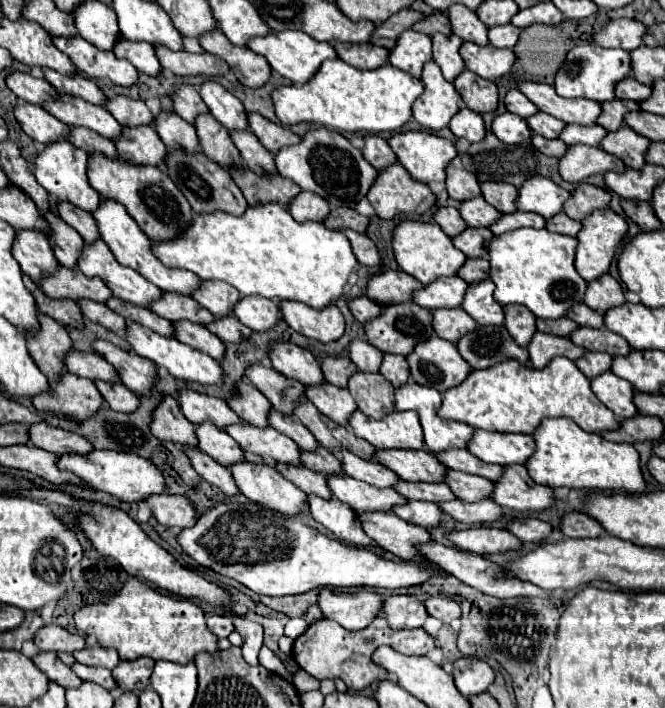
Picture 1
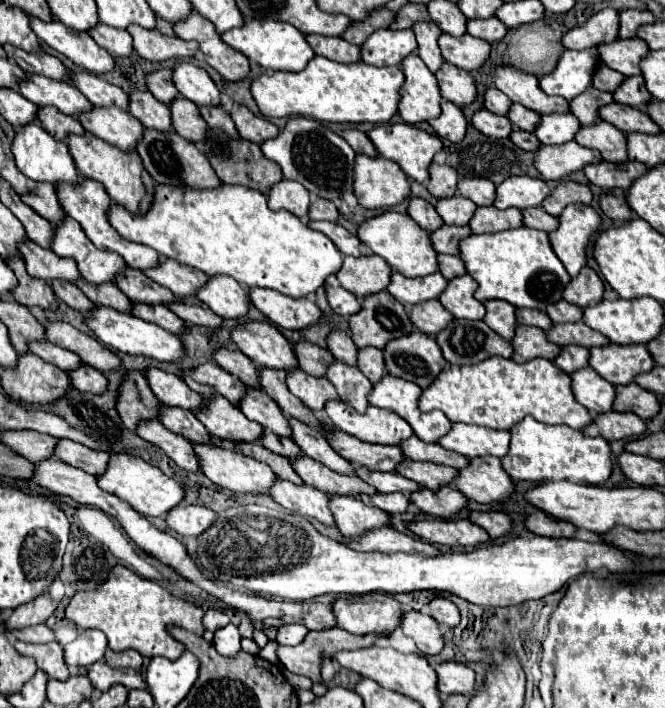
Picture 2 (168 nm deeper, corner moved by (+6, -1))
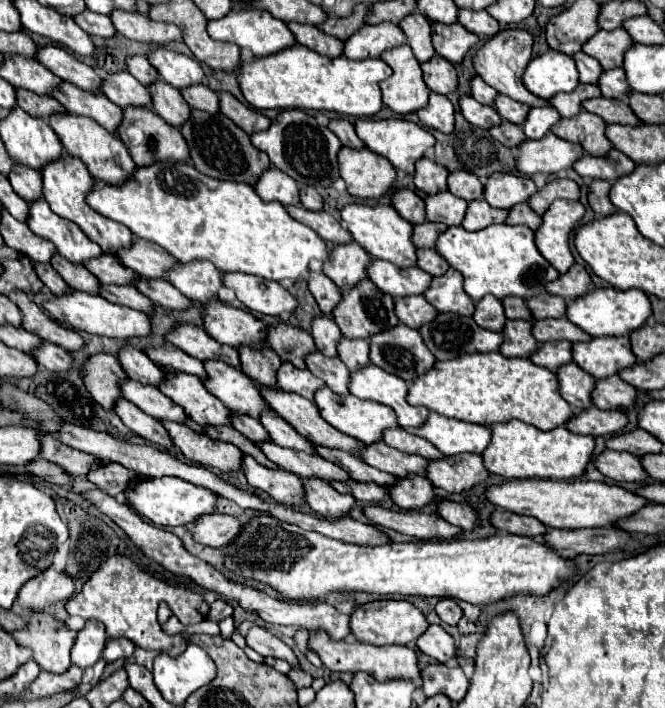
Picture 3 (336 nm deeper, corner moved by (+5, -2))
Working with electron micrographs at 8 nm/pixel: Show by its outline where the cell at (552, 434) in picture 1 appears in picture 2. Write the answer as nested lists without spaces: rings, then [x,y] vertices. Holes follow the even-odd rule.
[[[529,415],[511,429],[509,453],[501,459],[505,471],[515,481],[557,481],[567,479],[573,483],[603,485],[613,473],[611,447],[601,437],[587,437],[567,425],[545,425]]]

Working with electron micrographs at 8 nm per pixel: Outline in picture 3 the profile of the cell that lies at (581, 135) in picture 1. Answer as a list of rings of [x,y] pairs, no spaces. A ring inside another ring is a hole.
[[[536,106],[530,108],[526,120],[522,122],[522,130],[526,138],[542,138],[554,126],[554,122],[558,122],[558,118],[560,116],[552,106]]]

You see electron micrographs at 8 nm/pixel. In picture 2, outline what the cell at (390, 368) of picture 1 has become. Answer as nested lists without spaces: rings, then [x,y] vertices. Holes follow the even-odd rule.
[[[365,347],[359,349],[359,363],[357,367],[367,375],[367,379],[371,383],[381,381],[383,375],[387,375],[387,367],[385,367],[385,357],[381,349],[373,349],[373,347]]]

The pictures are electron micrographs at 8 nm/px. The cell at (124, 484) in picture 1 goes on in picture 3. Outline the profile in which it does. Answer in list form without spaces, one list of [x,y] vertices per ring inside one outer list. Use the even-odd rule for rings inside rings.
[[[158,478],[158,480],[134,480],[126,490],[126,500],[134,506],[134,510],[148,520],[152,520],[158,526],[190,526],[204,514],[216,512],[218,496],[208,488],[198,488],[192,484],[186,484],[178,478]],[[134,486],[134,488],[132,488]]]

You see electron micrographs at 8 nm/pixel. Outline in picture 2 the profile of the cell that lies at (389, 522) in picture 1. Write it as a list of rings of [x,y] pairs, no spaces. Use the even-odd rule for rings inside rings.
[[[329,497],[337,529],[347,537],[361,537],[375,527],[391,527],[389,513],[373,505],[363,505],[359,497]]]

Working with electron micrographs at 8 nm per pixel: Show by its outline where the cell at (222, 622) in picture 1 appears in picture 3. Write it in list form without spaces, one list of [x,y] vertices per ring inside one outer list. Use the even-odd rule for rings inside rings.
[[[214,600],[214,602],[210,604],[208,618],[210,618],[212,622],[216,622],[216,620],[222,620],[222,618],[226,618],[226,616],[232,616],[232,612],[234,612],[234,608],[232,608],[226,600]]]

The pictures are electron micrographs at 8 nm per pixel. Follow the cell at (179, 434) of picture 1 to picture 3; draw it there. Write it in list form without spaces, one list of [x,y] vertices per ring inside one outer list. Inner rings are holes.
[[[94,354],[84,362],[80,376],[92,398],[102,404],[102,408],[112,410],[116,398],[120,398],[116,382],[126,380],[126,374],[122,372],[118,360],[108,354]]]

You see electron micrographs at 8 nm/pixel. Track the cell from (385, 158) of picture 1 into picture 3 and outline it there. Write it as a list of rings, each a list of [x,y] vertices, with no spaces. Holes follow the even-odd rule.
[[[338,118],[338,120],[330,120],[330,124],[328,124],[328,128],[340,138],[340,142],[342,142],[342,146],[348,146],[348,148],[364,148],[364,144],[362,144],[362,140],[356,136],[356,132],[354,132],[354,126],[348,122],[348,120],[342,120],[342,118]]]

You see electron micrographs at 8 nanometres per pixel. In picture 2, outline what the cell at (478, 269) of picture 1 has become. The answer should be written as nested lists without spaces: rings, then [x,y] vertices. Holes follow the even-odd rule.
[[[441,255],[439,257],[439,271],[441,275],[445,275],[445,279],[455,279],[455,277],[461,277],[467,273],[467,267],[463,263],[461,257],[455,257],[455,255]]]

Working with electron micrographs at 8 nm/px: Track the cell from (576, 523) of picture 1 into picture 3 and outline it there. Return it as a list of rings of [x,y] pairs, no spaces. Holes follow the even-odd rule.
[[[494,510],[490,514],[490,524],[498,530],[498,532],[510,532],[510,534],[518,534],[518,536],[528,536],[528,538],[536,538],[542,536],[546,532],[546,526],[540,524],[538,520],[530,518],[530,516],[520,516],[514,512],[506,512],[506,510]]]

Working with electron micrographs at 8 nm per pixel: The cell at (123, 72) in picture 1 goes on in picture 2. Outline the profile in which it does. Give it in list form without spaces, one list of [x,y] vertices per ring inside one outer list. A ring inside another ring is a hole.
[[[31,17],[31,29],[35,31],[35,35],[41,41],[45,41],[55,51],[63,53],[67,59],[71,59],[83,71],[89,71],[95,75],[105,75],[105,73],[113,71],[113,67],[115,67],[115,59],[103,47],[99,47],[91,39],[89,33],[73,31],[59,21],[43,23],[33,17]]]

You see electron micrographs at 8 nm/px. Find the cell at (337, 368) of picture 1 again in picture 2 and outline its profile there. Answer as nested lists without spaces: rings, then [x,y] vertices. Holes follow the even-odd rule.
[[[299,341],[295,345],[295,355],[299,361],[299,369],[313,377],[325,377],[327,367],[333,363],[333,355],[329,353],[329,349],[321,349],[319,345],[307,341]]]

